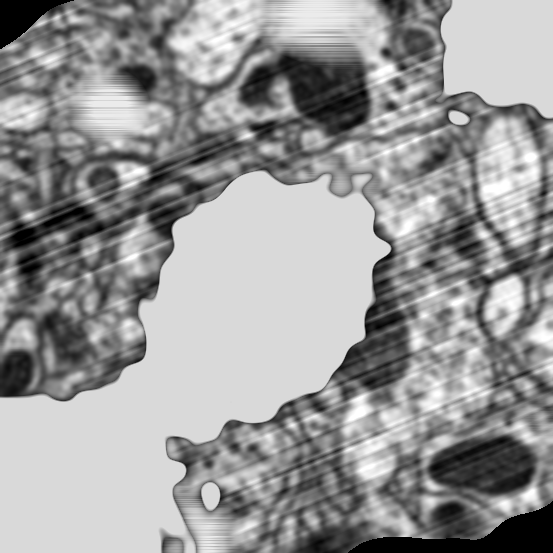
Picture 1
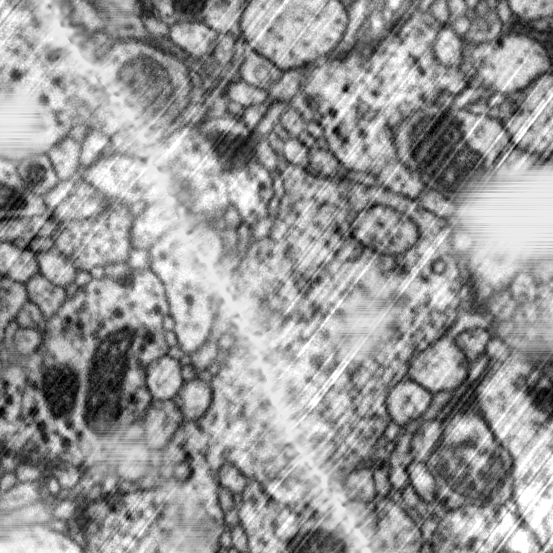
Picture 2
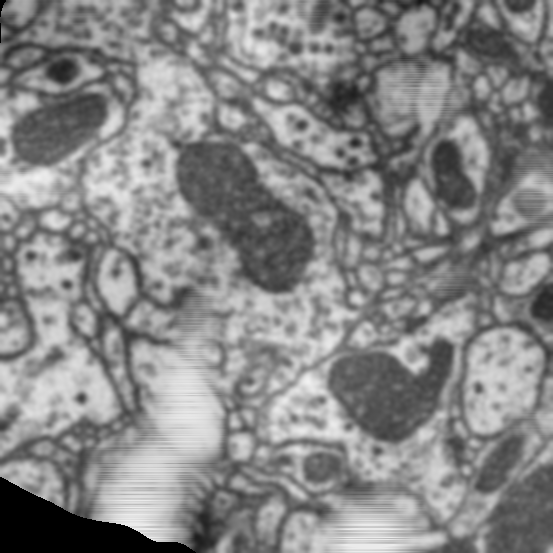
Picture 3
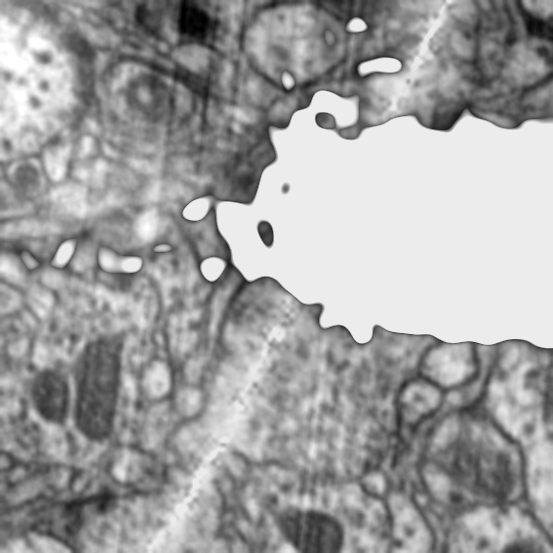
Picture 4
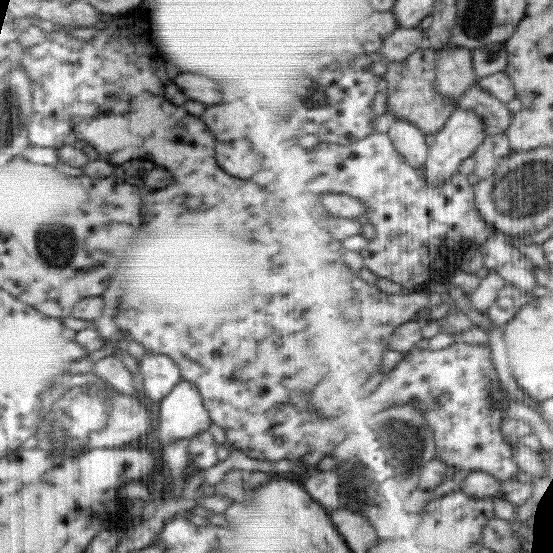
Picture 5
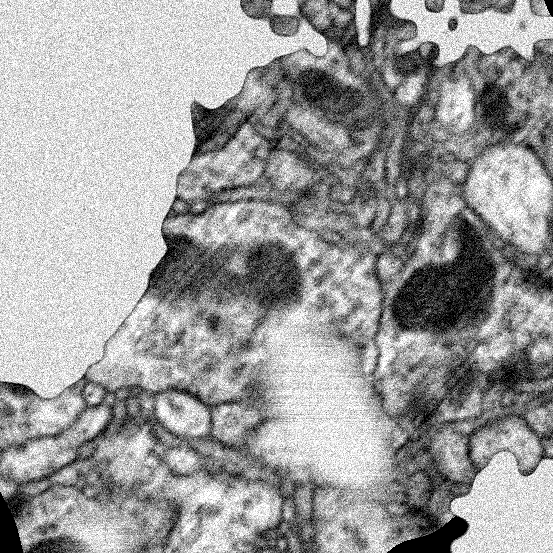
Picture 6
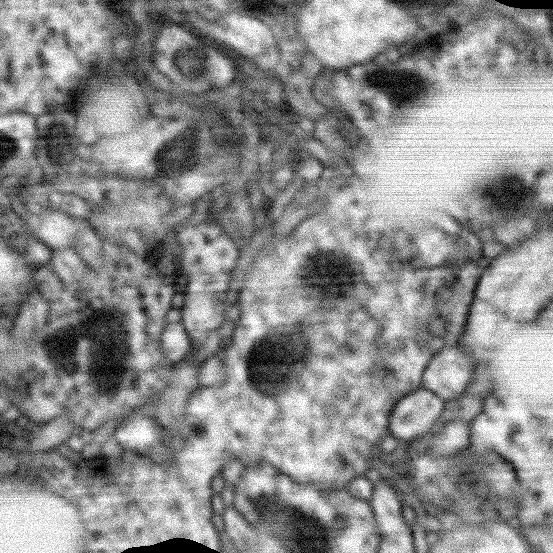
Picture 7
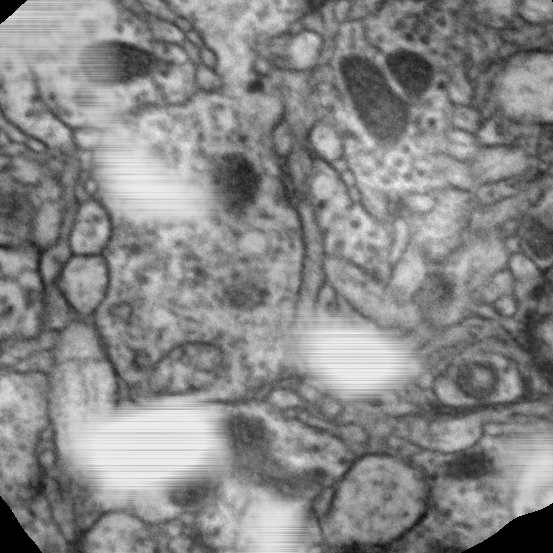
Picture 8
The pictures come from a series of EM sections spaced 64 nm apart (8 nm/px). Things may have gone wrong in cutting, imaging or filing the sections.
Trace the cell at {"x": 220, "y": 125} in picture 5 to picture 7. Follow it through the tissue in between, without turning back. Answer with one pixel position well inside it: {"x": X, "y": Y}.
{"x": 186, "y": 382}

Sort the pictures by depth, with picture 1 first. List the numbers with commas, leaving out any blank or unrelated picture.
1, 3, 6, 7, 8, 4, 2, 5

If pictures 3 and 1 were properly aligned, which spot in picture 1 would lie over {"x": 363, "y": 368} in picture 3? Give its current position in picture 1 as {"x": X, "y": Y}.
{"x": 329, "y": 112}

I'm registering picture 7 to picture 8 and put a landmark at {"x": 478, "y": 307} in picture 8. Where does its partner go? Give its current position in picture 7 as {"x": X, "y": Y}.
{"x": 147, "y": 120}

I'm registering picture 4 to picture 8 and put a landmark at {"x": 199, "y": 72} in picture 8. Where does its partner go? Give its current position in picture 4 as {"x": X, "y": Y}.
{"x": 243, "y": 481}

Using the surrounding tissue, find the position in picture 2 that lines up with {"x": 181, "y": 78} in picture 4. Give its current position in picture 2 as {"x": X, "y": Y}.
{"x": 181, "y": 59}

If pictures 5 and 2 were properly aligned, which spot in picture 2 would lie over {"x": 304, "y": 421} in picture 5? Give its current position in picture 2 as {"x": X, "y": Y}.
{"x": 413, "y": 248}

